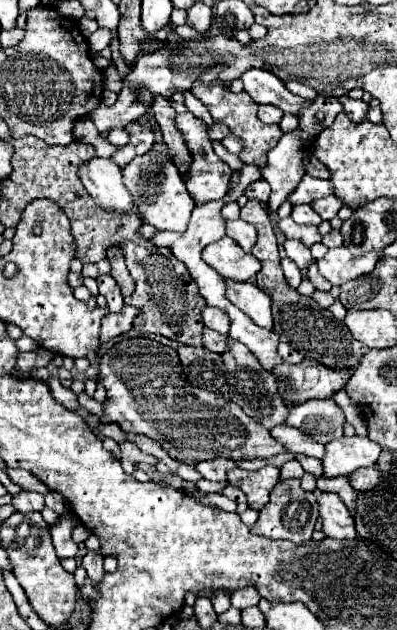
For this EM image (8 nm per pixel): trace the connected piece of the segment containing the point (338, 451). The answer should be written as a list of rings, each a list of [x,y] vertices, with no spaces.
[[[343,436],[341,440],[333,440],[325,446],[325,456],[321,460],[323,476],[337,478],[337,476],[347,476],[363,466],[375,466],[379,452],[381,446],[369,438]]]

